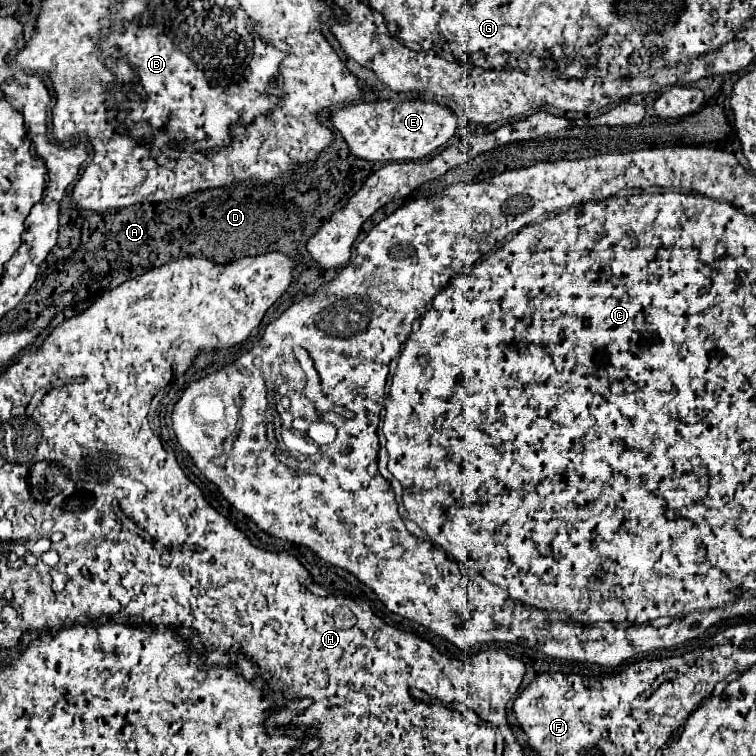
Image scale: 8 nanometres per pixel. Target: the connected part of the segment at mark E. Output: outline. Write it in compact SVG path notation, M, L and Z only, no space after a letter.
M362 101L330 113L352 155L364 161L418 161L442 147L458 127L456 115L434 101Z

